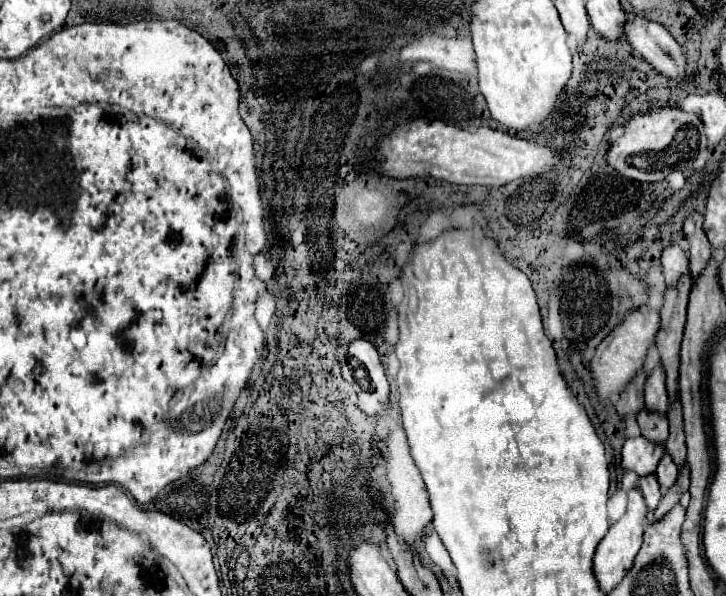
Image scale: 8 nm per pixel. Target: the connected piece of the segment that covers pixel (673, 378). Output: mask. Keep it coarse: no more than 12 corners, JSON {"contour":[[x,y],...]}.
{"contour":[[691,272],[667,288],[657,350],[671,402],[679,392],[679,352]]}

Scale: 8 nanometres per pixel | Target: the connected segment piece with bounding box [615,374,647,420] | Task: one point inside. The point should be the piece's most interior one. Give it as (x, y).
(631, 403)

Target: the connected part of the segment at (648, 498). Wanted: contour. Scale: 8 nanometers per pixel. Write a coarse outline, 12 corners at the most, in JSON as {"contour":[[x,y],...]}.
{"contour":[[655,474],[639,478],[637,488],[647,510],[659,504],[661,486]]}

